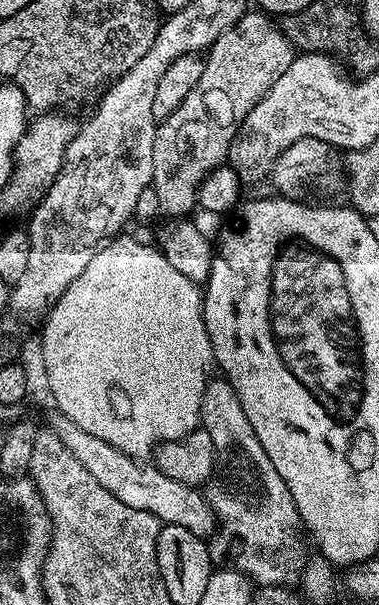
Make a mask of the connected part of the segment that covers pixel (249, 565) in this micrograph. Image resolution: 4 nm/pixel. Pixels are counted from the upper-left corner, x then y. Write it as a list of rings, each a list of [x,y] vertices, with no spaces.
[[[208,380],[199,412],[199,424],[213,439],[215,456],[222,468],[227,468],[227,481],[216,480],[209,492],[216,522],[221,526],[221,531],[209,541],[212,562],[244,573],[256,586],[294,586],[300,580],[309,552],[308,546],[303,546],[305,530],[295,500],[289,495],[289,487],[285,487],[285,479],[273,467],[273,459],[261,447],[257,431],[253,431],[245,407],[241,407],[241,399],[237,399],[228,381],[215,380]]]

